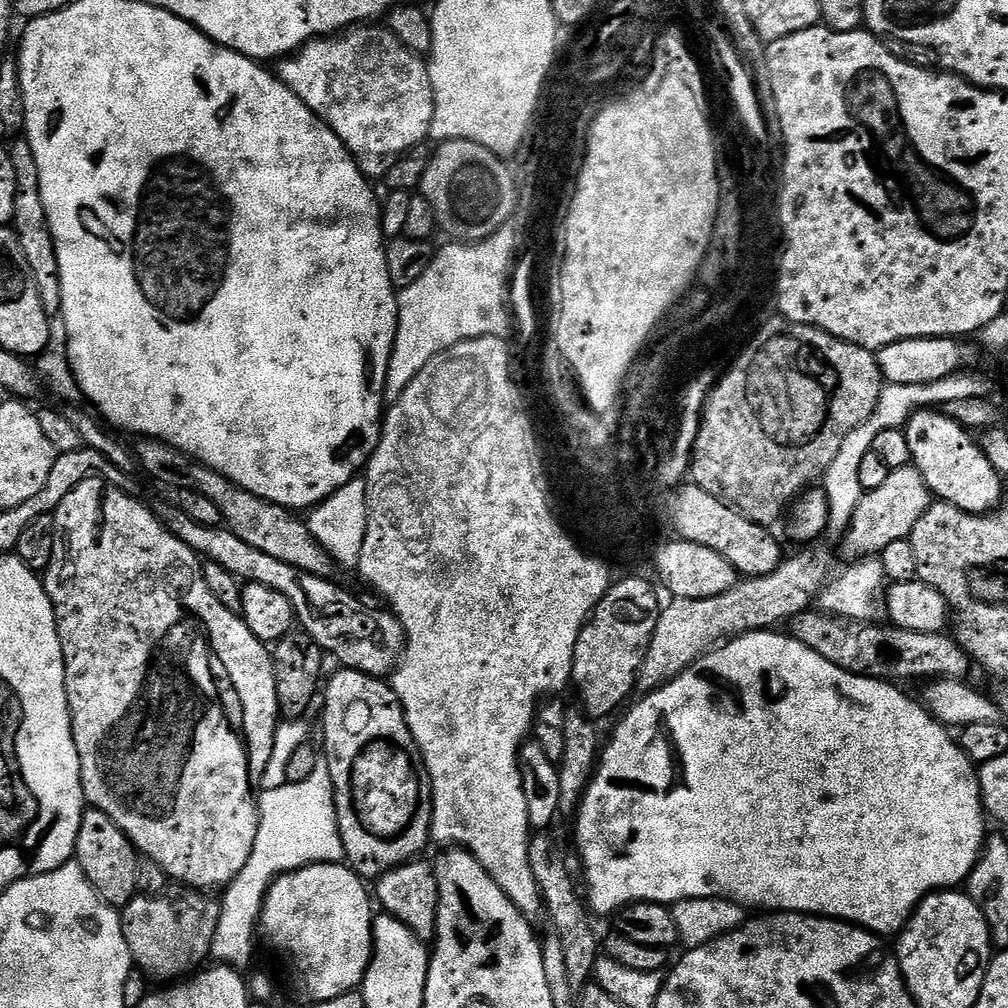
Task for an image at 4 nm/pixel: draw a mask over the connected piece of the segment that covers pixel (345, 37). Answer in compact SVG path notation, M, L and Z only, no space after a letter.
M357 26L335 36L311 40L299 52L279 61L278 78L305 104L330 125L348 147L360 171L369 178L387 177L396 162L407 152L429 139L434 118L434 94L423 55L414 53L386 26Z

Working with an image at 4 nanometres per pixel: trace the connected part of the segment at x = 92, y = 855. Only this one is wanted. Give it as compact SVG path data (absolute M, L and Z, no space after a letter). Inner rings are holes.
M89 807L84 813L76 839L75 863L82 866L94 890L117 910L122 910L138 895L138 853L132 840L105 812Z

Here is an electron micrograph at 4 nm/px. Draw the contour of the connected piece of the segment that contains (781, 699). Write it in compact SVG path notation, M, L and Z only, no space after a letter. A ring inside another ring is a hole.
M757 630L746 632L743 636L734 636L731 640L715 647L702 659L691 664L680 676L668 681L661 688L651 689L644 697L623 713L624 721L612 732L612 737L607 737L603 745L596 773L592 775L592 781L588 783L588 789L584 791L584 797L577 810L574 823L576 823L576 844L580 847L580 860L584 863L584 880L588 883L586 888L586 900L593 913L611 917L619 913L620 909L629 904L677 904L679 900L693 900L694 898L722 898L732 900L735 904L744 905L745 909L760 908L756 910L771 910L777 912L803 912L810 916L822 916L833 920L843 920L849 924L855 924L867 928L873 934L879 934L882 929L888 928L893 934L903 932L908 924L908 919L915 912L917 904L922 903L932 892L952 890L963 885L974 866L980 860L980 853L984 850L986 831L984 832L984 802L980 799L980 778L977 765L960 749L959 743L954 739L953 733L944 724L933 716L927 707L919 700L911 700L900 688L895 688L895 683L884 678L874 676L859 676L853 672L842 670L834 666L834 662L826 662L822 654L810 650L802 642L798 642L790 634L784 636L780 630Z

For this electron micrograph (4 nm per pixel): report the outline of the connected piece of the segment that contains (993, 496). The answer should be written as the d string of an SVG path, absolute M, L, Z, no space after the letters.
M917 410L903 425L906 442L910 442L912 464L923 474L932 489L933 497L953 504L963 512L981 514L1001 503L1002 477L990 466L986 454L974 439L973 433L958 421L948 419L940 410Z

